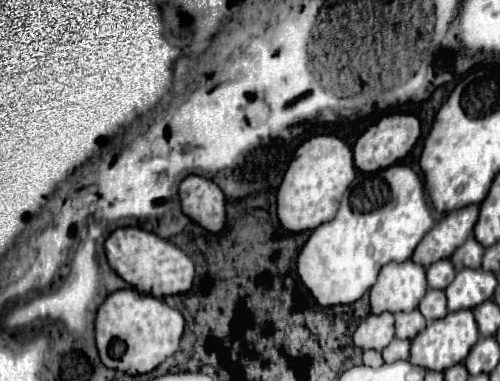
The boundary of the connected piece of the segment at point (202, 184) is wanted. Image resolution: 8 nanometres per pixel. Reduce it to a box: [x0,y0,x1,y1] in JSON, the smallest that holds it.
[179,176,225,232]

